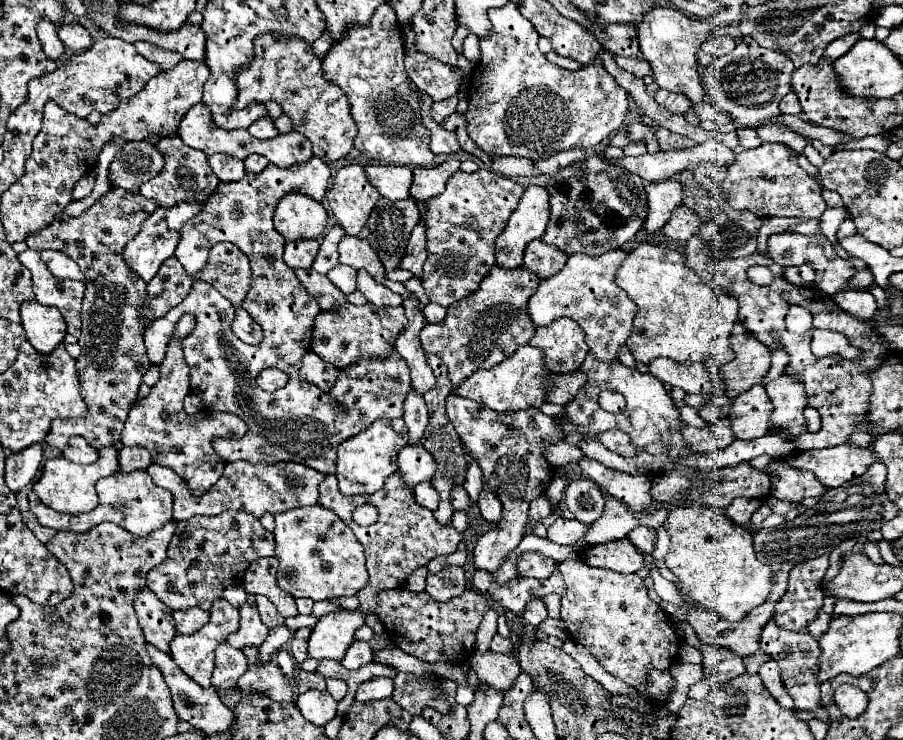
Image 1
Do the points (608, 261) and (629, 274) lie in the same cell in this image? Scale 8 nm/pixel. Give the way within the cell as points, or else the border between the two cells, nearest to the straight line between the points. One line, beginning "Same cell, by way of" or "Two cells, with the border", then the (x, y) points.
Two cells, with the border (633, 329), (633, 322), (638, 313), (637, 304), (629, 298), (627, 292), (616, 281), (619, 268), (621, 268), (631, 252)

